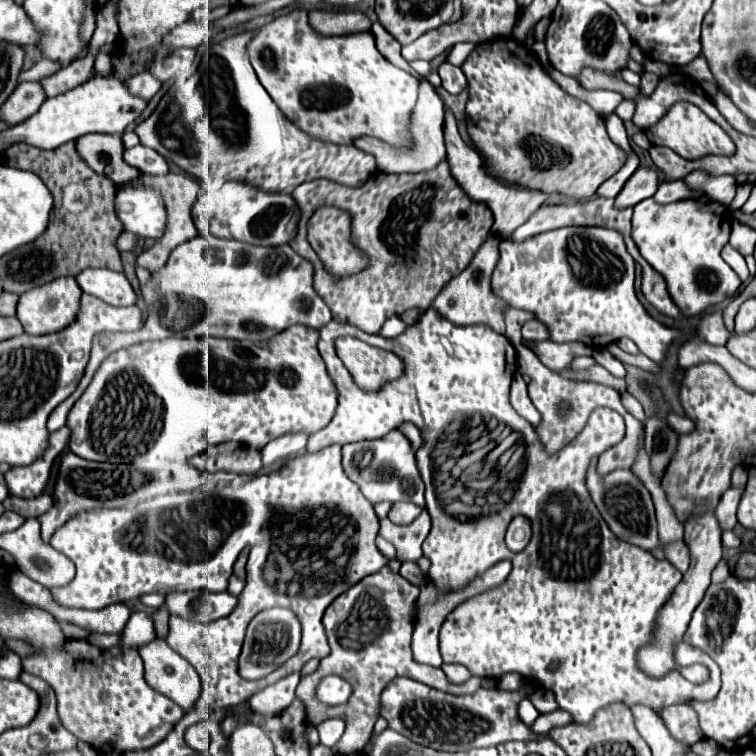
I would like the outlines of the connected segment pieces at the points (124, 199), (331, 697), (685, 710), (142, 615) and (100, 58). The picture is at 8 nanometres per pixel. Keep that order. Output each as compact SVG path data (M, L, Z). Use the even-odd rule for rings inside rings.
M121 187L115 197L115 211L125 231L137 233L143 239L159 239L167 229L167 209L155 187Z
M325 677L317 687L317 699L327 705L341 705L351 697L351 685L341 677Z
M682 704L667 707L658 714L665 721L671 735L675 739L683 741L685 745L691 747L693 743L703 739L703 733L699 727L699 717L690 705Z
M135 611L123 629L123 643L119 647L139 649L143 643L155 639L153 617L147 611Z
M109 53L97 55L97 59L95 59L95 73L91 75L91 79L93 77L107 77L109 71L111 71L111 55Z

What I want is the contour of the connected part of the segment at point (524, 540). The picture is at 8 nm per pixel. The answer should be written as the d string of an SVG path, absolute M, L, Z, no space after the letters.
M515 517L507 529L505 543L515 553L525 549L525 545L529 543L529 537L531 537L531 523L525 517Z

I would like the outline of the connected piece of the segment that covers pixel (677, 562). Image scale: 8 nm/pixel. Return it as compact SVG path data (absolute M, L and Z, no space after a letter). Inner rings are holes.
M677 541L671 547L667 547L665 555L667 555L667 561L671 561L681 573L687 571L687 567L689 567L689 549L683 541Z

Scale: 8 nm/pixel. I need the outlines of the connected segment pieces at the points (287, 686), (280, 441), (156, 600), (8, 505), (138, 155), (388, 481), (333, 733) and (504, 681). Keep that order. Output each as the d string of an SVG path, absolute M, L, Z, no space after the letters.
M291 673L277 683L269 685L267 689L255 693L249 699L249 705L257 713L277 713L285 709L293 699L295 699L295 687L299 685L301 673Z
M287 433L287 435L283 435L283 437L273 439L271 443L267 443L267 445L261 449L263 465L269 467L269 465L273 465L273 463L279 461L279 459L295 457L295 455L305 453L307 437L309 437L309 435L305 435L305 433Z
M149 593L149 595L143 595L139 601L145 607L149 607L149 609L157 609L157 607L161 607L165 603L165 595L161 595L161 593Z
M45 493L45 495L41 495L41 497L35 497L35 499L7 497L7 499L3 501L5 509L17 511L17 513L19 513L19 515L23 515L23 517L39 517L39 515L43 515L45 511L49 511L53 503L55 503L55 497L53 497L53 493Z
M137 145L137 147L125 149L123 157L125 157L125 161L129 165L137 167L141 173L149 173L149 175L165 175L165 173L169 173L167 159L161 157L157 151L153 151L151 147Z
M391 431L389 435L373 441L359 441L343 445L343 469L347 477L359 485L361 493L371 501L411 501L425 503L423 481L415 465L415 455L411 443L401 431Z
M330 718L323 723L319 723L317 729L319 729L321 743L327 745L327 747L333 747L342 737L345 727L345 721L340 718Z
M507 673L507 675L499 677L499 681L497 681L497 687L505 689L505 691L515 691L521 685L523 685L523 677L519 673Z

